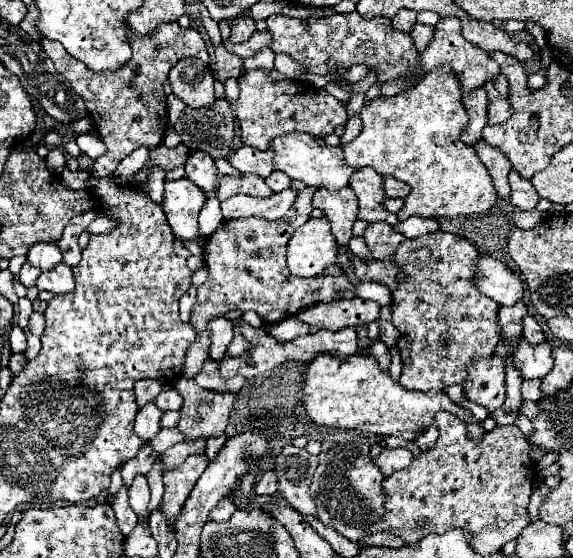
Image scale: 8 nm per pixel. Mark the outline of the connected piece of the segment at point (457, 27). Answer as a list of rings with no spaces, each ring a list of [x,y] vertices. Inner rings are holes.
[[[445,18],[439,20],[435,26],[435,34],[433,34],[433,42],[431,46],[427,46],[423,52],[417,54],[417,70],[421,73],[427,73],[431,68],[437,68],[441,64],[449,64],[457,76],[459,76],[459,84],[461,84],[461,96],[467,98],[475,88],[483,86],[487,80],[495,80],[495,76],[499,74],[499,64],[491,58],[489,52],[481,50],[475,44],[469,44],[463,34],[461,34],[461,20],[459,18]]]

